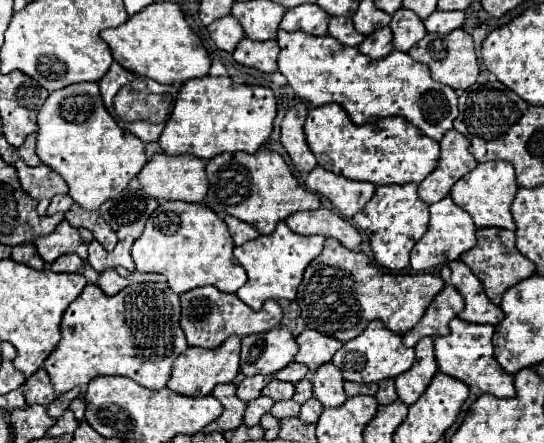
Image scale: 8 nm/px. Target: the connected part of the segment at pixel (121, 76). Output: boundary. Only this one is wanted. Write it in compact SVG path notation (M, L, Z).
M113 62L111 68L109 68L109 72L99 80L99 88L101 88L103 102L105 102L107 110L109 110L109 114L111 114L117 122L119 122L119 118L117 118L117 114L115 114L115 110L113 110L113 96L119 92L121 86L125 86L127 82L133 82L133 80L135 80L135 76L133 76L129 70L125 70L123 66L119 66L117 62Z

